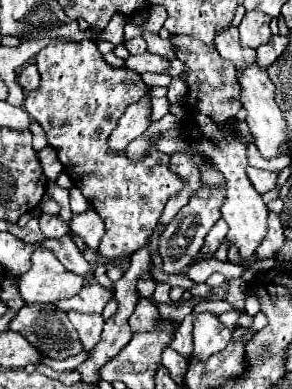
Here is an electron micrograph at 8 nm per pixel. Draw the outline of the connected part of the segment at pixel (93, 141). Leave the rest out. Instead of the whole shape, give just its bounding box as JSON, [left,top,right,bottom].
[24,39,182,261]

